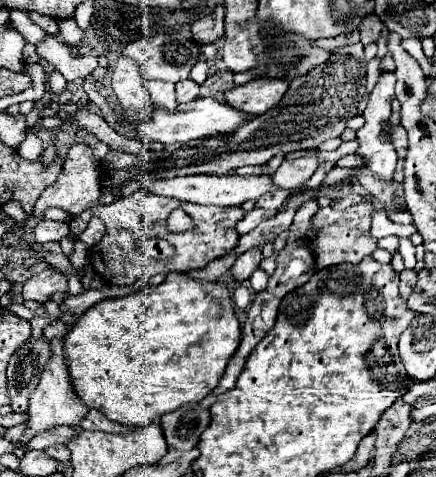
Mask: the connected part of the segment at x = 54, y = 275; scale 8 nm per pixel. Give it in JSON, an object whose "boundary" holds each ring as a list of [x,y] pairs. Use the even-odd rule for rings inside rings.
{"boundary":[[[46,269],[46,271],[30,277],[24,283],[22,297],[44,303],[44,301],[52,299],[52,295],[56,295],[56,293],[66,293],[66,289],[68,289],[68,285],[66,285],[64,275],[58,269]]]}

